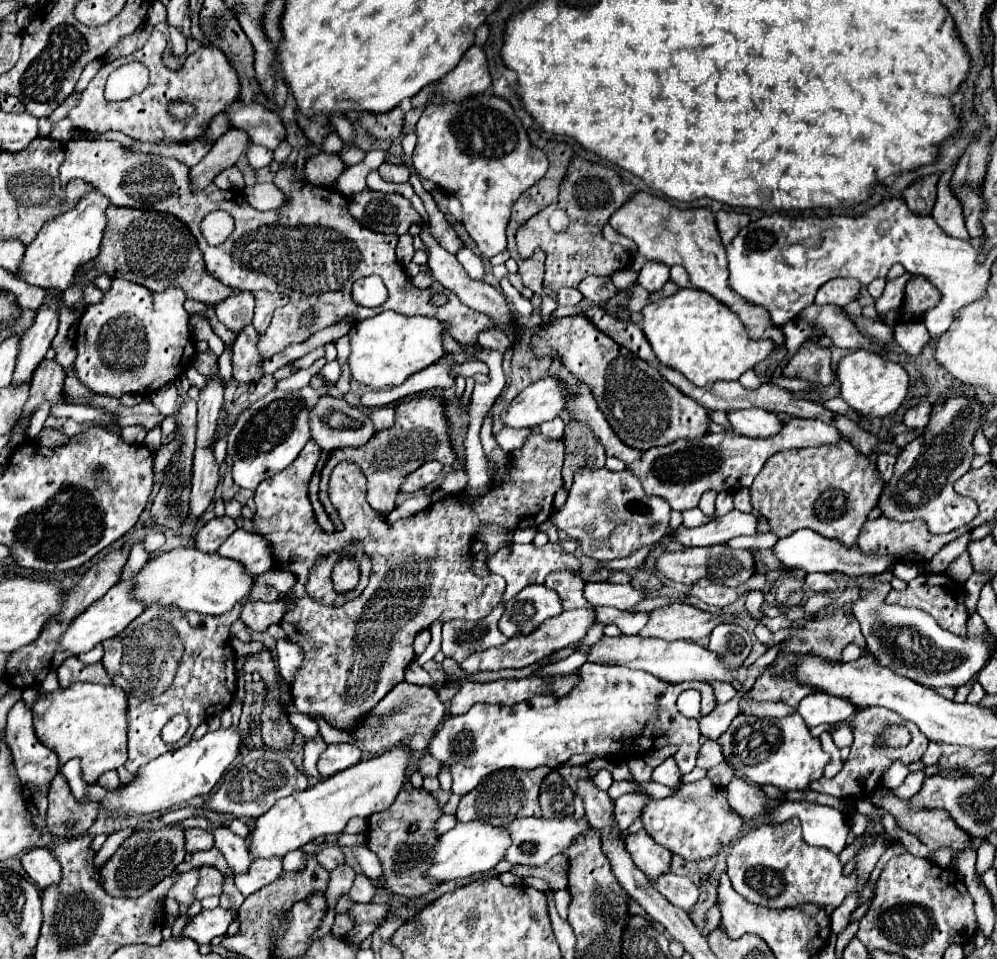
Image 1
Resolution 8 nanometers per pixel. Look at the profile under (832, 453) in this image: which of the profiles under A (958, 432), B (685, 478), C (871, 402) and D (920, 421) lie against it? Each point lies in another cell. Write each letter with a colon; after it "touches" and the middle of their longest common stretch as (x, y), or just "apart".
A: touches (880, 493)
B: touches (790, 449)
C: apart
D: apart

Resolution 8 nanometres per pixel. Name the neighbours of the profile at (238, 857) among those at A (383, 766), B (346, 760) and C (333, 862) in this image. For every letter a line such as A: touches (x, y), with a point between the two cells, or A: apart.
A: touches (248, 849)
B: apart
C: apart

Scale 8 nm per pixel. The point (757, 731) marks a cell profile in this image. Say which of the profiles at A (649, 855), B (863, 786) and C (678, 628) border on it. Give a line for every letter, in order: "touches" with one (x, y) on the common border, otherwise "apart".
A: apart
B: touches (812, 781)
C: apart

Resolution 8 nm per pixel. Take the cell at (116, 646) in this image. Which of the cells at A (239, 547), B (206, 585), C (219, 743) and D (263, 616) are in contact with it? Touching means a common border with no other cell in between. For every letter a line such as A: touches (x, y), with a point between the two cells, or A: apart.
A: touches (263, 572)
B: touches (203, 613)
C: touches (160, 755)
D: touches (258, 601)

